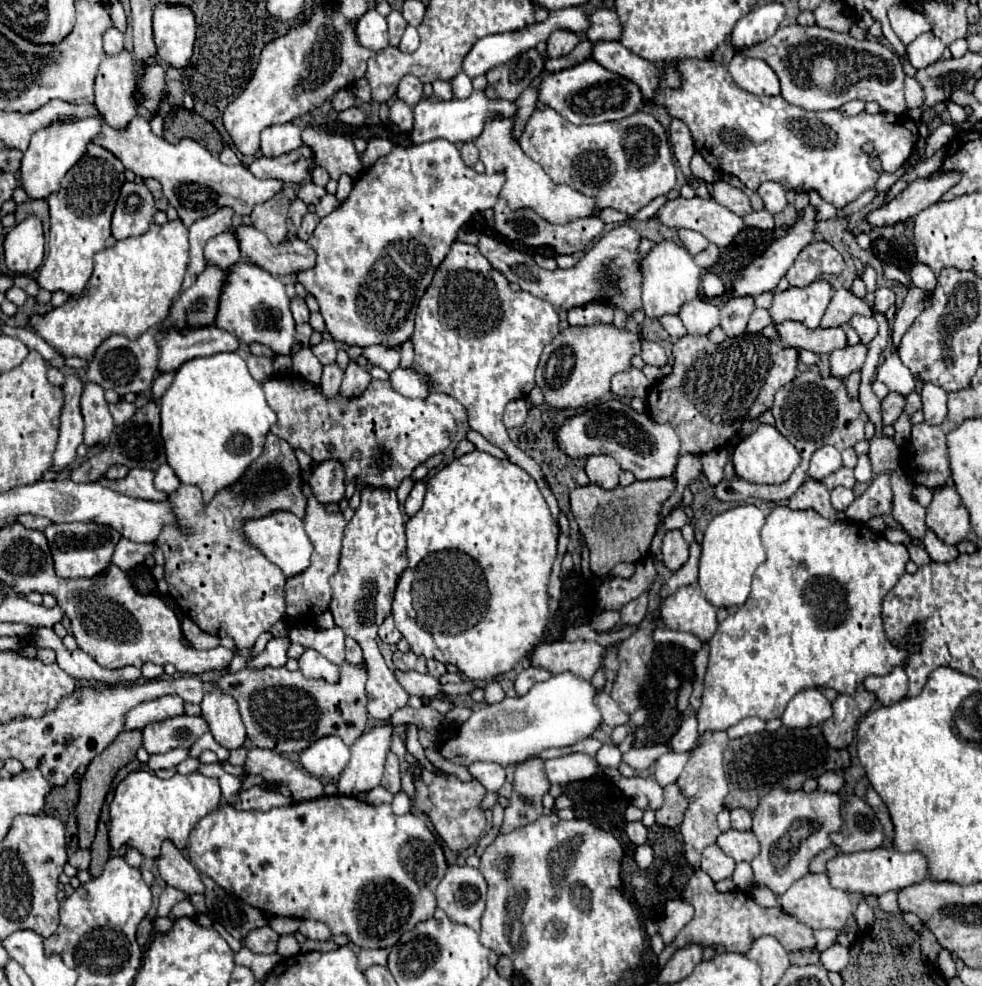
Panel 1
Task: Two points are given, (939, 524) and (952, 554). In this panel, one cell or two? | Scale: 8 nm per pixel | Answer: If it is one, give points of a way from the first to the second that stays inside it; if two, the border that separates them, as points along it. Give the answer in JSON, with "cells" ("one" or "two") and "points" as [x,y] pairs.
{"cells":"two","points":[[929,529],[944,544],[957,546]]}

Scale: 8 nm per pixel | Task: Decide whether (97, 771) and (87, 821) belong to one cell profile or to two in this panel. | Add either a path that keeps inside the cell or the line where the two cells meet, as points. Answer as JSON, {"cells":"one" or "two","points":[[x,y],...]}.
{"cells":"one","points":[[97,796]]}

